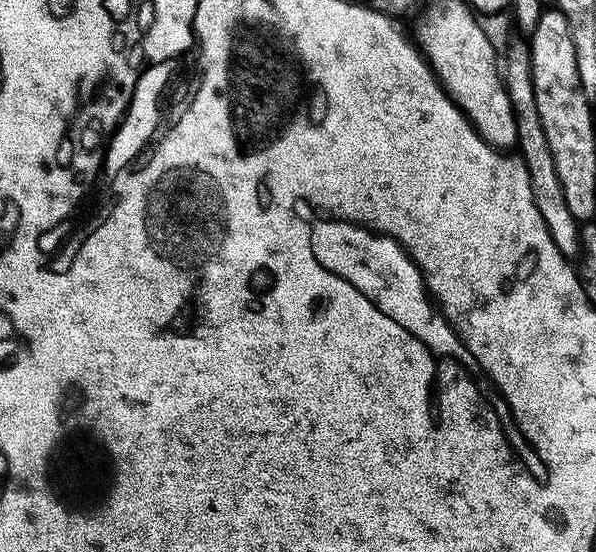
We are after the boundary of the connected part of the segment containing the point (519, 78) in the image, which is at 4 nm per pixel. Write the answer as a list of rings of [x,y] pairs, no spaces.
[[[525,41],[514,42],[507,48],[506,62],[504,58],[504,81],[516,120],[516,136],[518,137],[516,150],[519,150],[517,153],[520,155],[521,165],[526,168],[526,180],[532,184],[534,207],[536,212],[540,212],[556,248],[560,248],[560,252],[567,260],[573,259],[573,254],[575,257],[580,250],[580,222],[579,219],[572,216],[572,212],[568,212],[568,200],[564,200],[564,188],[560,184],[560,176],[556,172],[556,160],[552,160],[552,152],[548,148],[548,136],[544,136],[544,124],[540,124],[540,108],[536,108],[536,88],[532,84],[530,48]]]

